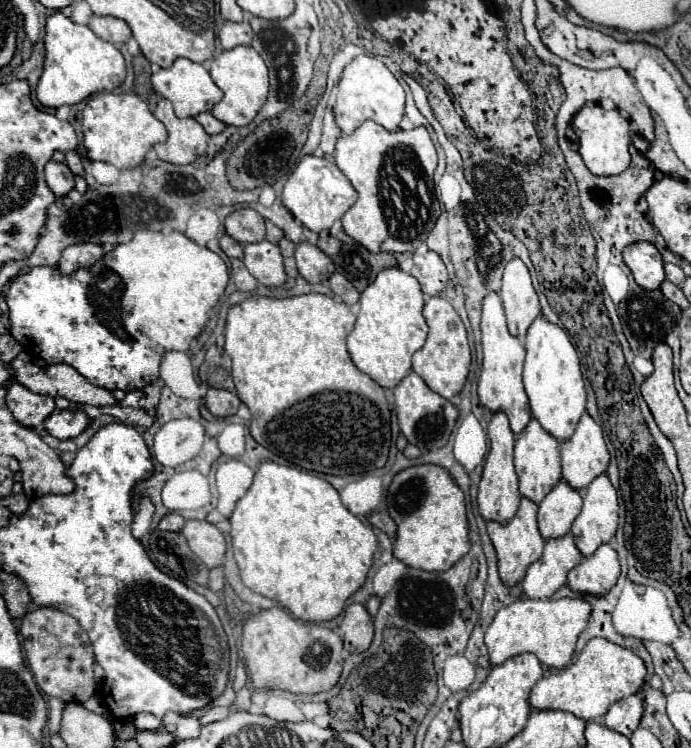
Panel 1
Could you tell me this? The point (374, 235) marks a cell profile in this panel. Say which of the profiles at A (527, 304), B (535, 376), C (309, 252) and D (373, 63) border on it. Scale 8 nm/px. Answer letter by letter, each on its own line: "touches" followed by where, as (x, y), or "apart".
A: apart
B: apart
C: apart
D: touches (373, 121)

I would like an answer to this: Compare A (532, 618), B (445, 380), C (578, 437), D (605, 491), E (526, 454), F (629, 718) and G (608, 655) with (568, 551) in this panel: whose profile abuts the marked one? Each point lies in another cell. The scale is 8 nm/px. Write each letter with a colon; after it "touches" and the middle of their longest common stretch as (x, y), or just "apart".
A: touches (537, 598)
B: apart
C: apart
D: touches (576, 545)
E: apart
F: apart
G: apart

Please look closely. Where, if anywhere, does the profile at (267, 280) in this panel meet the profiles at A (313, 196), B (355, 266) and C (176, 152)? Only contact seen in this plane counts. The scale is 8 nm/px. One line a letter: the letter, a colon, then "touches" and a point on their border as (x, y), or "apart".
A: apart
B: apart
C: apart

